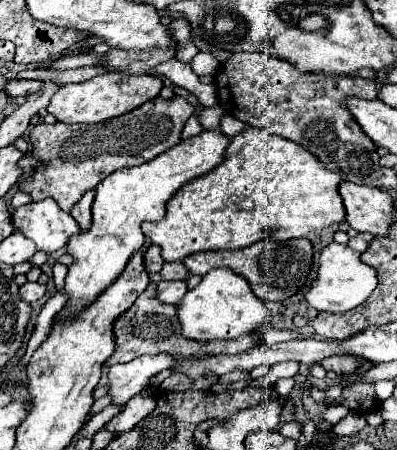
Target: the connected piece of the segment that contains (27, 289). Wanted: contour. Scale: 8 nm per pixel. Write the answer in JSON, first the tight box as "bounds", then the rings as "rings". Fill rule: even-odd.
{"bounds":[20,283,46,303],"rings":[[[24,283],[20,287],[20,297],[26,301],[26,303],[34,303],[38,299],[42,299],[46,295],[46,285],[40,285],[40,283]]]}

